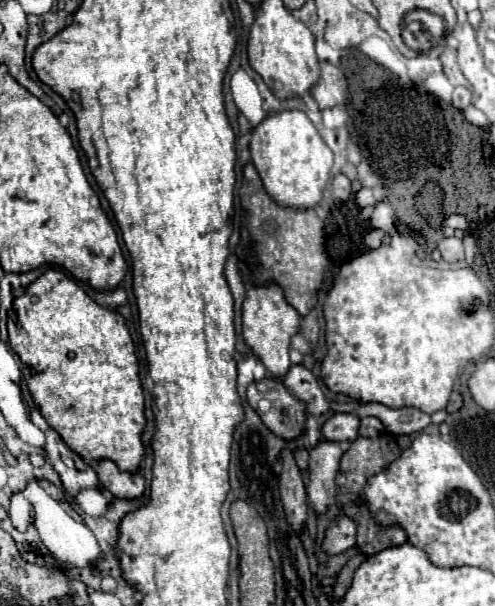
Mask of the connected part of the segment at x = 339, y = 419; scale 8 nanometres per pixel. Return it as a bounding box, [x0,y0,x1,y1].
[322,414,360,442]

